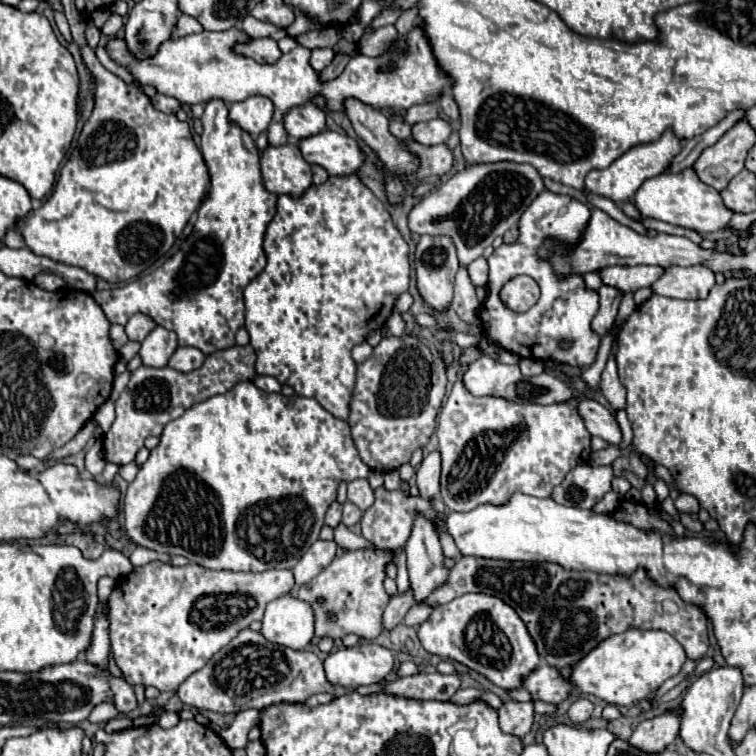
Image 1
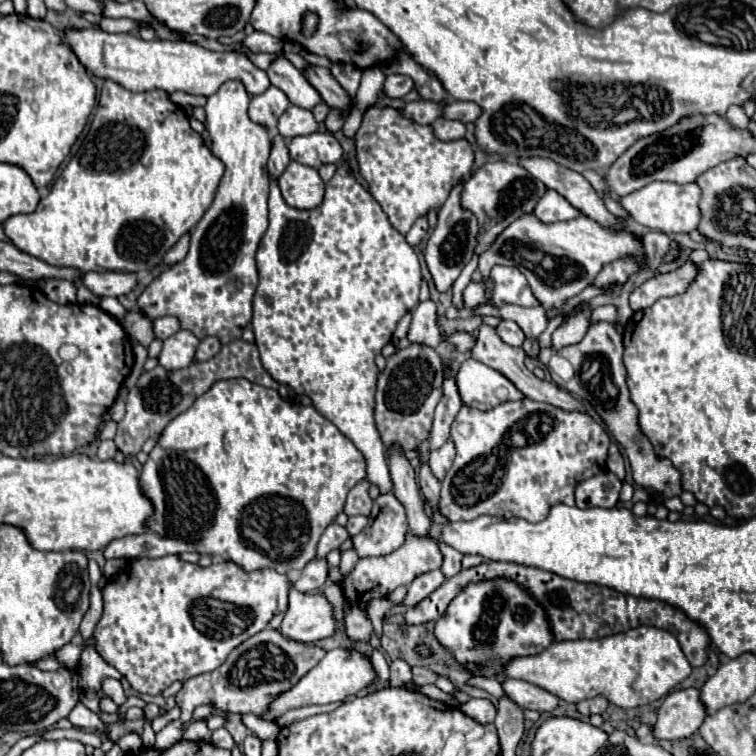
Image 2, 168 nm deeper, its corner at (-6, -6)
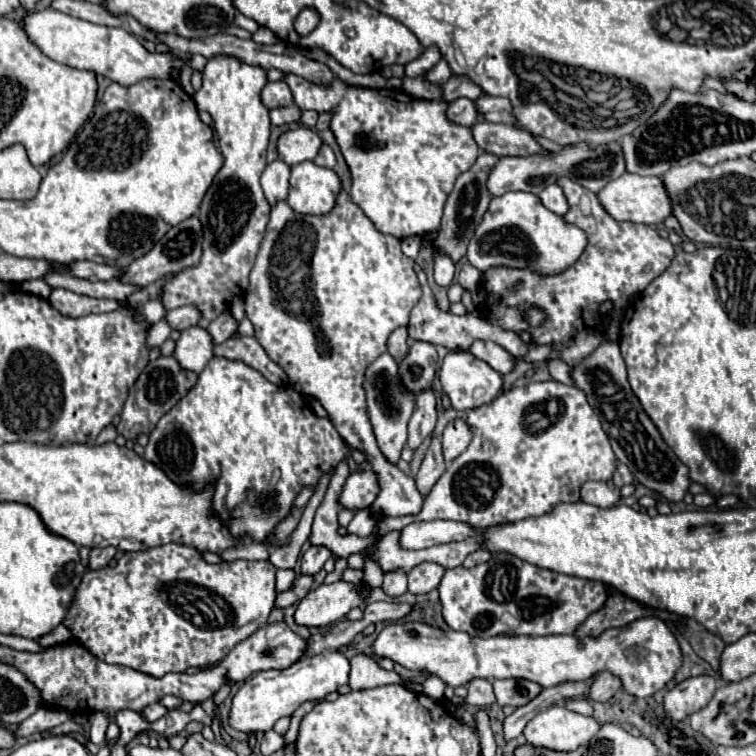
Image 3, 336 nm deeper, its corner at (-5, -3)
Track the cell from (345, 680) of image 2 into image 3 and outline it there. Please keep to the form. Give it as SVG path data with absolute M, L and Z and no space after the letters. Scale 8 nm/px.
M323 651L313 657L305 657L299 663L293 663L287 671L261 671L259 675L253 675L243 683L233 697L231 707L231 727L243 731L243 733L255 733L255 731L269 731L273 725L285 717L291 715L301 703L323 699L331 693L335 693L341 685L349 681L349 659L339 651Z

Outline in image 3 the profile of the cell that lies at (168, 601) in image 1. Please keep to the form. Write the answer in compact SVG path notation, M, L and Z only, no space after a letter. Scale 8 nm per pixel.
M167 543L167 545L159 545L153 549L145 549L145 551L133 551L133 553L125 553L117 565L111 567L103 567L99 571L87 571L81 585L77 587L77 595L75 595L75 603L71 605L71 611L67 613L65 625L69 625L73 629L75 639L85 645L97 659L105 661L105 663L115 663L115 665L125 665L131 667L139 673L147 673L151 677L163 677L167 673L183 673L187 667L207 667L217 663L219 659L223 659L239 641L247 639L251 633L255 633L261 625L267 623L267 617L271 613L271 609L275 607L275 599L277 599L277 589L275 589L275 575L277 569L271 561L233 561L233 563L217 563L217 565L209 565L201 553L195 547L189 545L179 545L179 543Z

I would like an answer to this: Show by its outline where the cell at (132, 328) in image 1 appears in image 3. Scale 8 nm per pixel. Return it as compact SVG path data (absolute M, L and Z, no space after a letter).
M177 307L173 311L167 311L165 315L167 323L171 329L175 331L183 331L187 327L193 327L197 325L199 321L199 311L195 311L195 307Z

